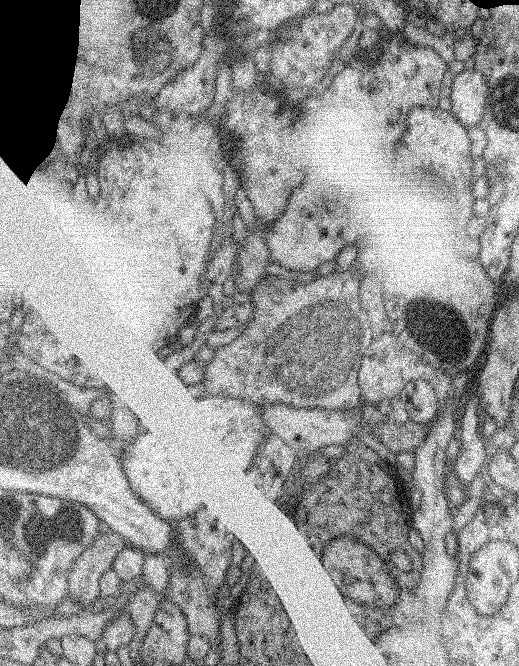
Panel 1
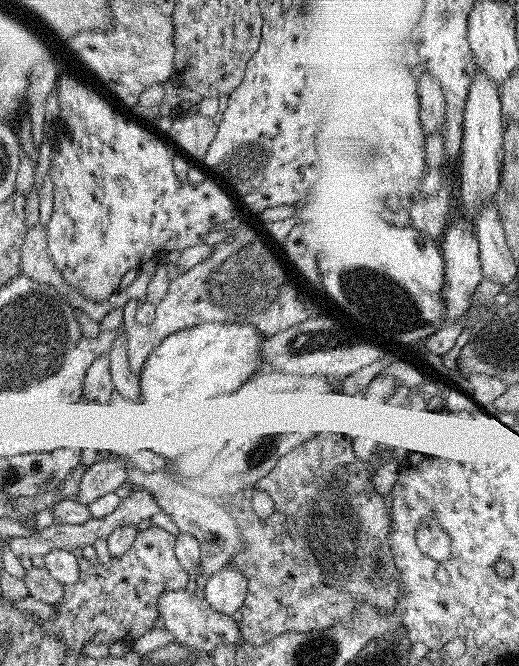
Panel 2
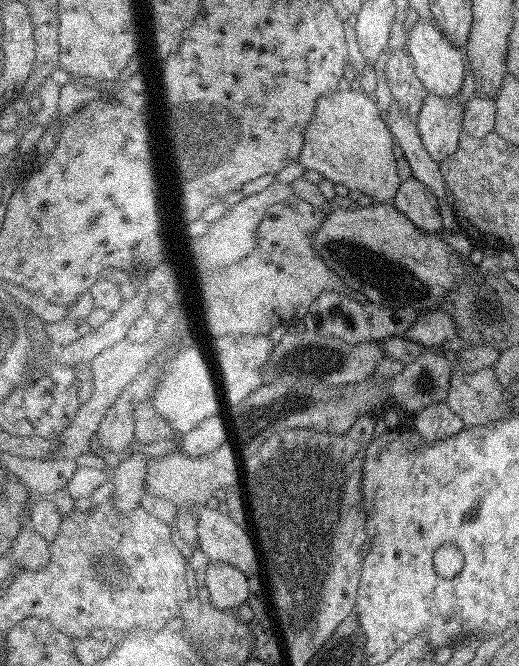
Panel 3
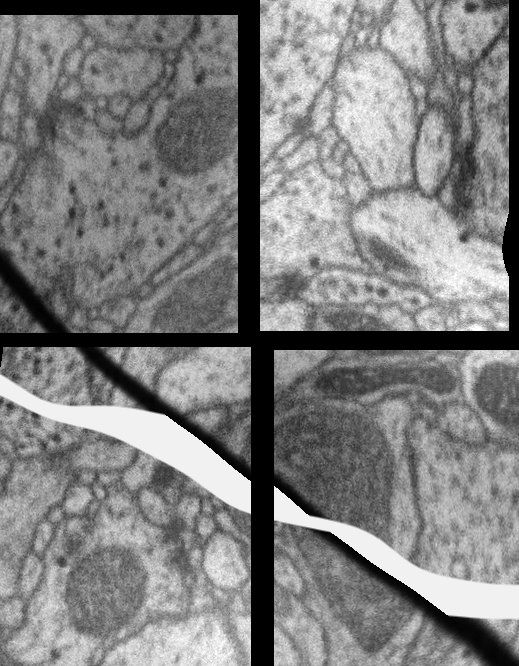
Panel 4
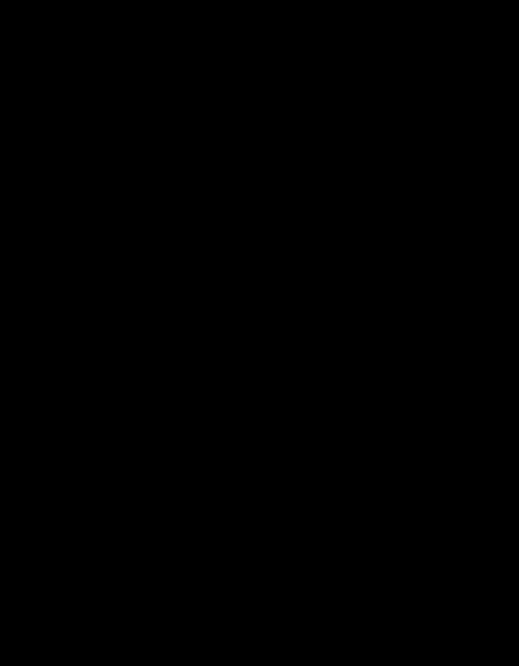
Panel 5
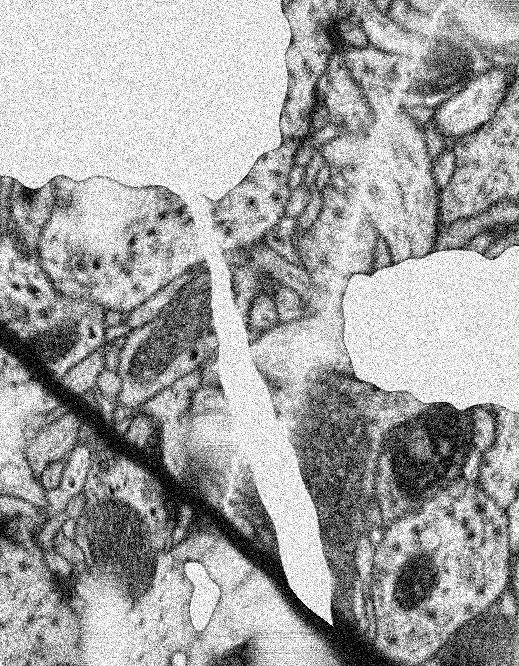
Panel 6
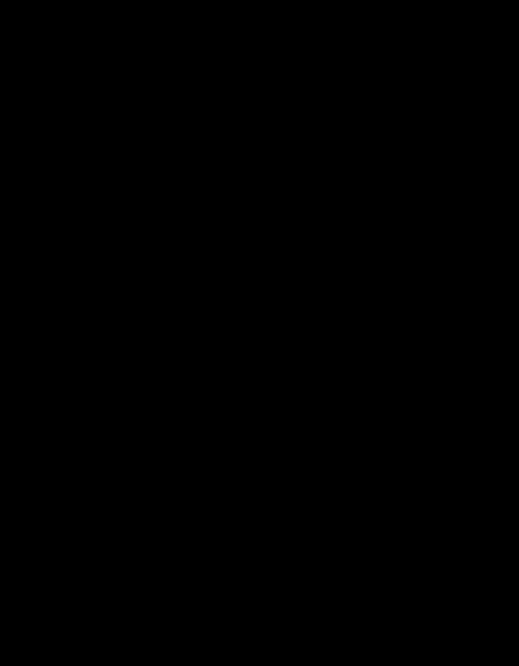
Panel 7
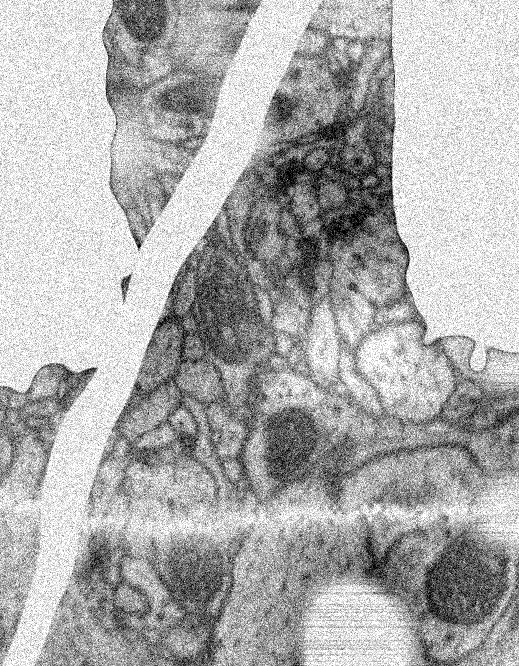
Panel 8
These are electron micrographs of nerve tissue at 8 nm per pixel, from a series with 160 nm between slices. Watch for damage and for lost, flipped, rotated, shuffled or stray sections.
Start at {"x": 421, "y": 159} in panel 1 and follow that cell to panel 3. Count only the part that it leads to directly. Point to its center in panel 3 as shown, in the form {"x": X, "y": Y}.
{"x": 350, "y": 144}

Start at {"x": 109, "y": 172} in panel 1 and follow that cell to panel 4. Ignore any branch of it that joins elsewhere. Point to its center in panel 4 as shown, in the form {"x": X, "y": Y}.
{"x": 121, "y": 215}

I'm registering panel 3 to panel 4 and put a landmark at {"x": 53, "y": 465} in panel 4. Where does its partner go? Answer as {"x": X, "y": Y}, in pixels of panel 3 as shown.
{"x": 55, "y": 450}

